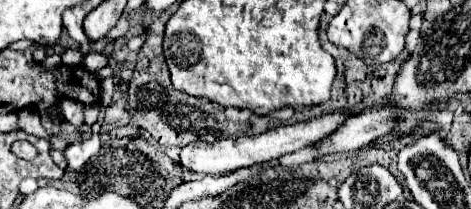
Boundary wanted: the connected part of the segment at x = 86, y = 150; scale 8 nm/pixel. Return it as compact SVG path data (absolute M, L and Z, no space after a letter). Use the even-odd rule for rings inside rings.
M94 133L90 139L82 141L82 143L74 143L74 145L68 145L64 155L68 159L68 167L78 171L82 169L96 153L100 151L100 137L98 133Z

